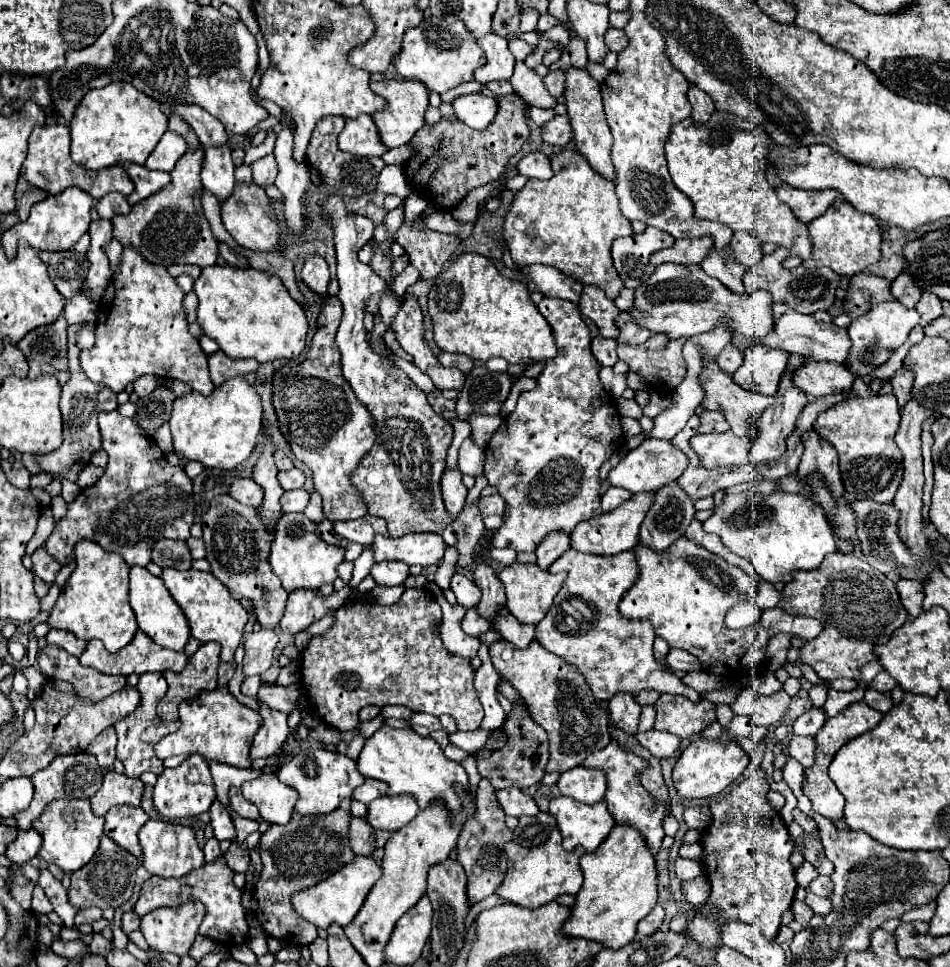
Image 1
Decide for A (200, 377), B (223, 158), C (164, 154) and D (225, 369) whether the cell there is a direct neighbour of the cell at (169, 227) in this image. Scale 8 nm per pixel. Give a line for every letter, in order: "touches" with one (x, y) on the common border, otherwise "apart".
A: touches (144, 255)
B: touches (202, 167)
C: touches (178, 159)
D: apart

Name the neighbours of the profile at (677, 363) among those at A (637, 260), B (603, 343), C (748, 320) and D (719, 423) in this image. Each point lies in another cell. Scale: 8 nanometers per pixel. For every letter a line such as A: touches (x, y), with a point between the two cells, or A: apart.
A: apart
B: touches (616, 351)
C: touches (669, 337)
D: apart

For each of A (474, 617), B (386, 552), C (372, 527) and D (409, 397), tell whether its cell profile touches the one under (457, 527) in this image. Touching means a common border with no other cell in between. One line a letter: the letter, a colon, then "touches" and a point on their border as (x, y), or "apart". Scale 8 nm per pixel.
A: apart
B: touches (444, 541)
C: apart
D: touches (446, 525)

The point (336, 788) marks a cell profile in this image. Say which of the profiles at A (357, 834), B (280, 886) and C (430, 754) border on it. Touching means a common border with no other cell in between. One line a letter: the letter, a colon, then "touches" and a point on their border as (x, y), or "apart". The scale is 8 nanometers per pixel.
A: apart
B: touches (322, 813)
C: touches (359, 770)

